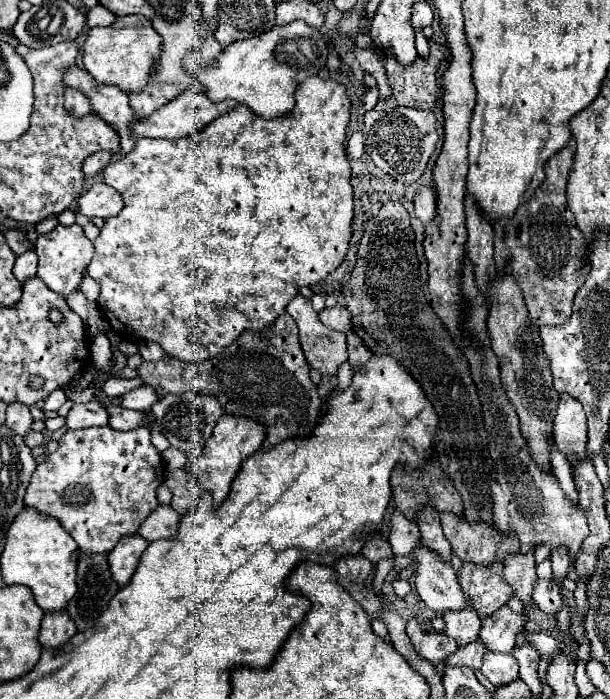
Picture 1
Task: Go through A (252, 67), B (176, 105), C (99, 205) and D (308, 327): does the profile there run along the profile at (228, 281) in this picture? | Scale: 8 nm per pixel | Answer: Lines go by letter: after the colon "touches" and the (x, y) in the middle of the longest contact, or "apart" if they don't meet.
A: touches (280, 114)
B: touches (192, 132)
C: touches (121, 196)
D: touches (289, 302)

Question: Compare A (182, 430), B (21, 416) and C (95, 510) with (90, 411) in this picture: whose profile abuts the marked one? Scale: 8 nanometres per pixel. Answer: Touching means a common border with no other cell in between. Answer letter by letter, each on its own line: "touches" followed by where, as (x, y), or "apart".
A: apart
B: apart
C: touches (87, 427)

